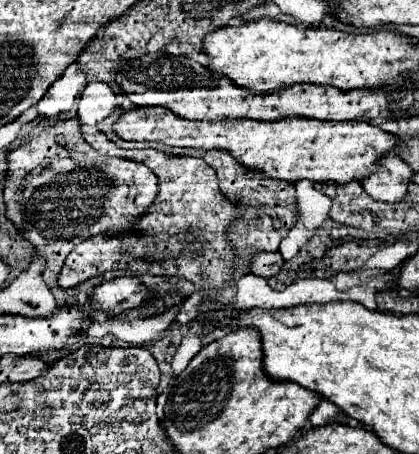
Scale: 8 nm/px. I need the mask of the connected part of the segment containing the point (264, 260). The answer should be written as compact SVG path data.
M258 253L254 259L252 259L252 267L250 271L254 275L262 275L262 277L274 277L278 275L278 271L282 269L284 265L284 259L280 257L280 253Z

